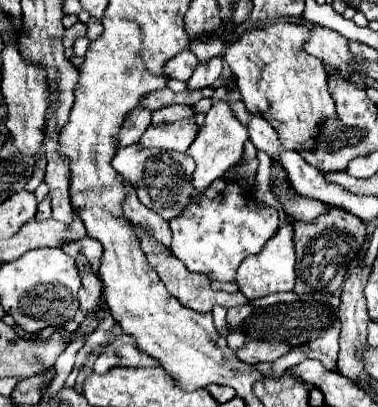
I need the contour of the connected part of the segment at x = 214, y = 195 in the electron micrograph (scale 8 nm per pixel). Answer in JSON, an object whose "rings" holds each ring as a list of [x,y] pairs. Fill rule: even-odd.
{"rings":[[[218,179],[182,213],[182,217],[170,221],[172,253],[190,271],[206,273],[212,281],[236,281],[236,269],[242,259],[258,253],[276,233],[278,225],[278,211],[274,207],[258,201],[252,193],[246,193],[244,187]]]}

